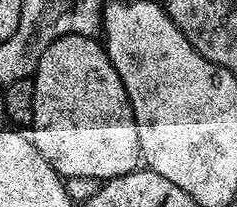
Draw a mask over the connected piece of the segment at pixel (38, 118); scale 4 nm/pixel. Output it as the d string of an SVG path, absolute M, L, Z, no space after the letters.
M66 35L57 41L53 41L53 45L49 45L45 49L45 53L35 70L33 80L35 82L35 92L33 93L33 119L29 126L29 138L41 153L41 157L45 157L45 161L49 161L51 168L60 177L66 177L67 179L72 179L73 177L93 177L100 181L106 181L108 179L116 179L118 175L129 173L140 166L141 156L139 154L137 125L131 112L129 97L125 93L125 85L121 81L117 69L113 69L113 61L109 61L107 48L103 46L98 38L90 35Z

